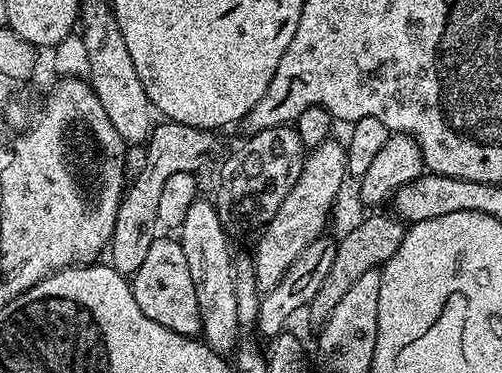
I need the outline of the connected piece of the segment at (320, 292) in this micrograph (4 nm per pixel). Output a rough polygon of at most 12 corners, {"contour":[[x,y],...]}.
{"contour":[[363,218],[335,243],[333,264],[305,307],[322,327],[364,272],[397,252],[404,223]]}

